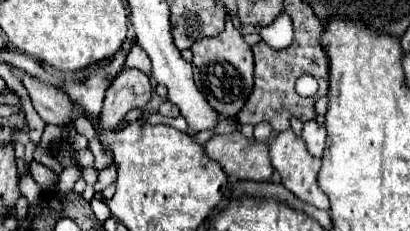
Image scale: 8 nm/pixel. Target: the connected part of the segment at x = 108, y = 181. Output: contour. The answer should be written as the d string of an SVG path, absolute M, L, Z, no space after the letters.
M112 162L109 167L98 171L98 180L94 185L94 190L96 192L102 192L106 187L116 183L116 181L117 170L114 162Z

